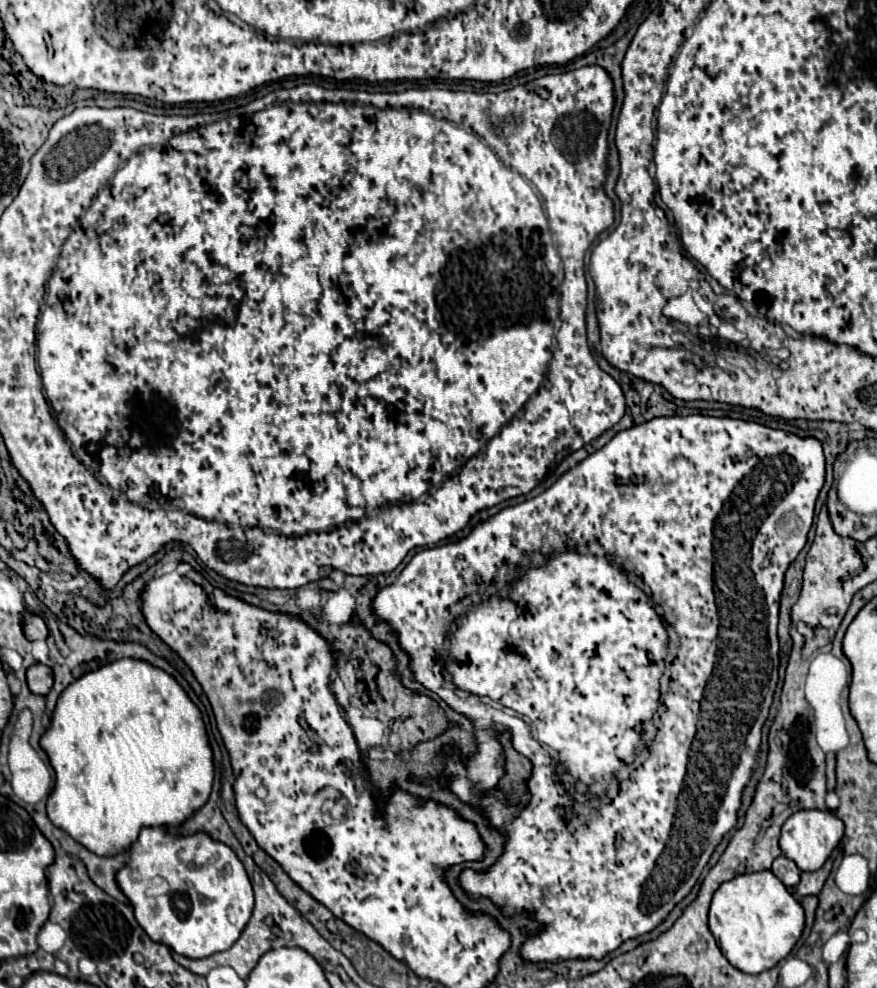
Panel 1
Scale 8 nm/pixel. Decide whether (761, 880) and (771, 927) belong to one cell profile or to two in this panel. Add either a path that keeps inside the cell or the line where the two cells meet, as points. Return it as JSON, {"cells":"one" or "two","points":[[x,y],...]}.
{"cells":"one","points":[[768,887],[767,923]]}

